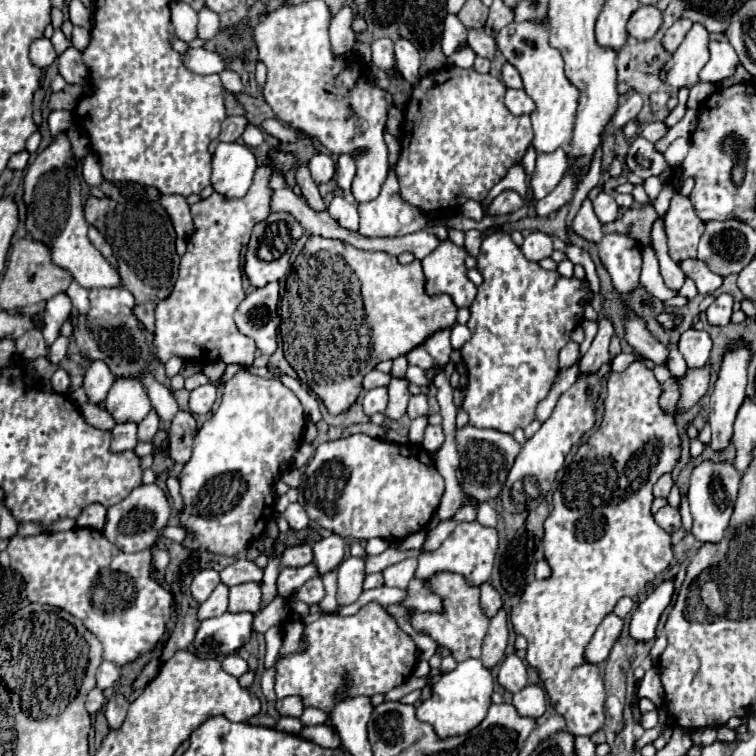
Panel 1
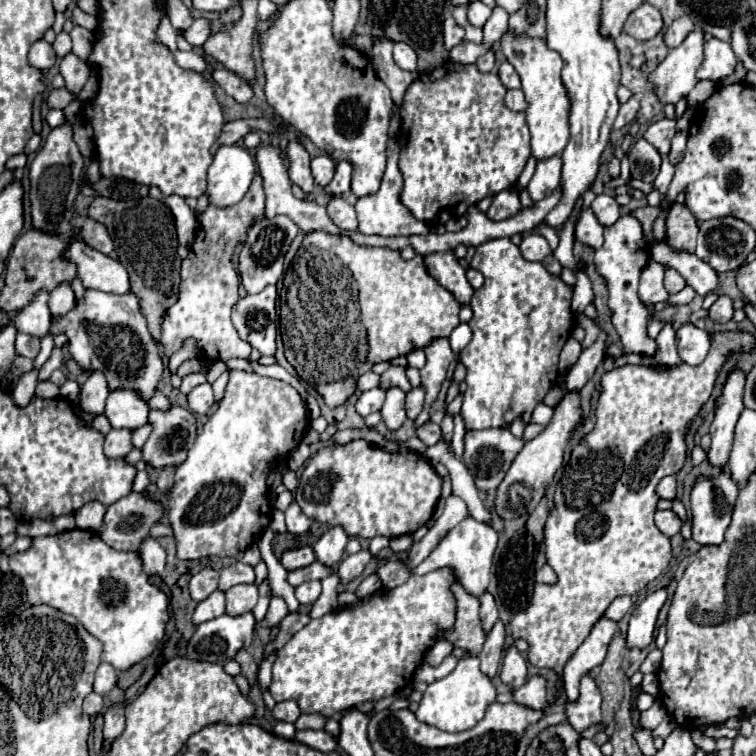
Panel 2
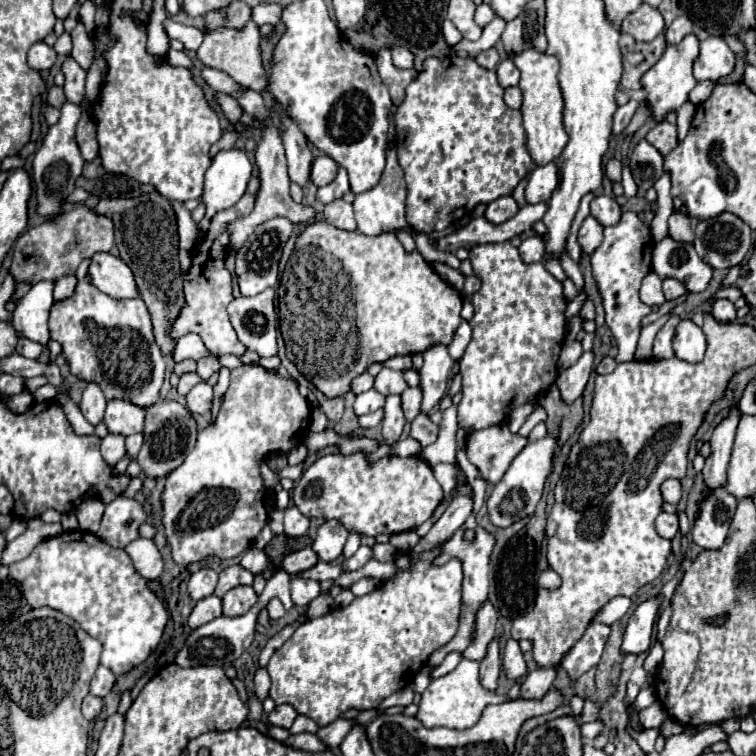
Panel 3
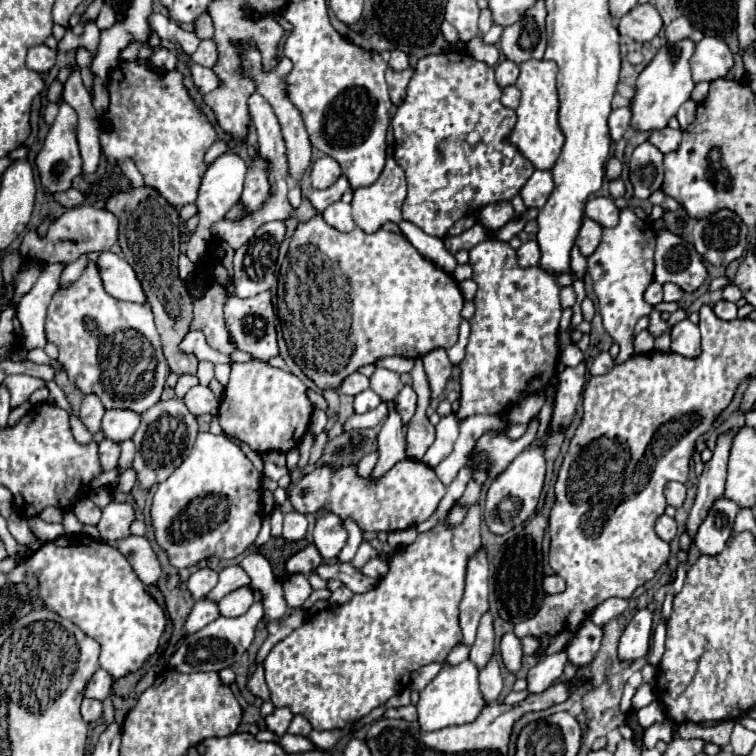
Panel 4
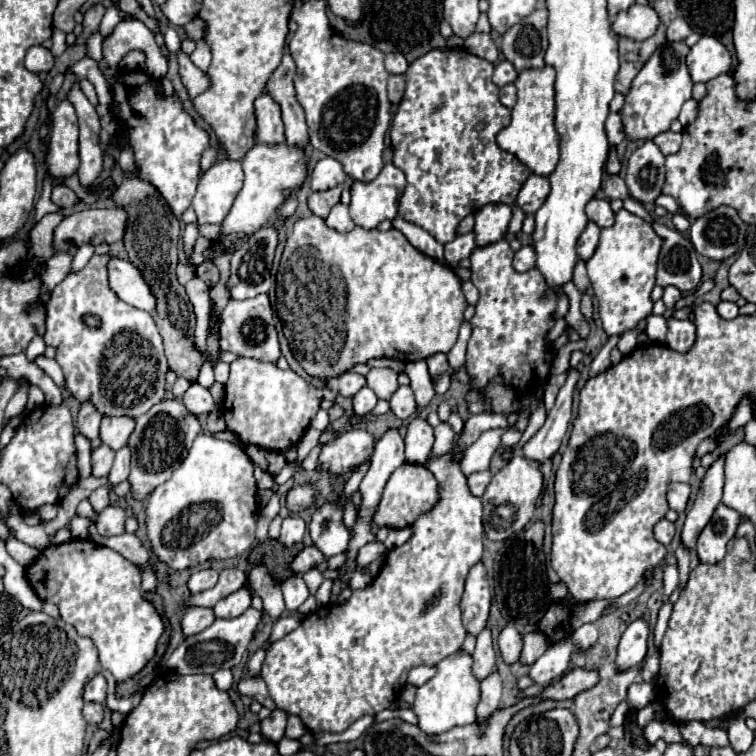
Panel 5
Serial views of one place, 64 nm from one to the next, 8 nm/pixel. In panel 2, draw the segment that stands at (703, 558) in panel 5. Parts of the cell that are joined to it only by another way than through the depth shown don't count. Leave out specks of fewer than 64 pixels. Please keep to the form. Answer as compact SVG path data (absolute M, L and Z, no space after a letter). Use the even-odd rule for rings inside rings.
M722 470L720 474L712 478L700 478L692 490L692 538L702 546L718 546L724 540L724 532L730 524L730 516L734 510L734 502L738 496L736 482L730 478L728 470Z

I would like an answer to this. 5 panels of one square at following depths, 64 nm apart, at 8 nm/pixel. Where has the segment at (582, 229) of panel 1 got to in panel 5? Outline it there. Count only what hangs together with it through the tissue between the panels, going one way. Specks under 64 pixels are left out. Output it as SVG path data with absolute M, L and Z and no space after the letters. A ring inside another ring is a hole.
M588 222L586 230L582 232L582 236L580 236L580 240L578 240L578 246L576 246L580 260L588 262L588 260L592 258L596 246L598 246L598 238L600 238L600 228L598 228L596 224Z

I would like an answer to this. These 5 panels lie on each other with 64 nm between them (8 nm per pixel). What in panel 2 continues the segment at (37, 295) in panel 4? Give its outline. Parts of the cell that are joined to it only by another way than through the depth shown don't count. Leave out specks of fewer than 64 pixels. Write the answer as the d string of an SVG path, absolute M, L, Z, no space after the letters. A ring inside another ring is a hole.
M40 290L32 296L32 300L24 308L18 310L18 314L14 318L18 332L30 334L36 338L44 338L48 334L50 320L52 320L52 314L48 308L48 298L50 298L50 294L46 290Z

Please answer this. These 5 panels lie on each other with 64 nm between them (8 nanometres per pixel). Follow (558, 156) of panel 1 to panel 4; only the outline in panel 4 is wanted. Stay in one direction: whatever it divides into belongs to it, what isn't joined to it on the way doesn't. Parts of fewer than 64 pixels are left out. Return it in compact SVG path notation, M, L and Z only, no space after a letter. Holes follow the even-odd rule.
M534 170L534 174L528 178L524 188L520 190L520 196L524 200L526 208L542 208L552 194L554 182L550 170Z

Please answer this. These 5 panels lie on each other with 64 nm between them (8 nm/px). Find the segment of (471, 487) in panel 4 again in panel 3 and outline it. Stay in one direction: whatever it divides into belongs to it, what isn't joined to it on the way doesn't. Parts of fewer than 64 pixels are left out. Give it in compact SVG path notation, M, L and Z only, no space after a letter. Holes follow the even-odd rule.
M456 496L446 508L446 512L440 516L440 520L432 526L432 530L418 542L418 546L412 552L422 552L436 544L442 544L472 514L472 504L474 504L472 496Z

